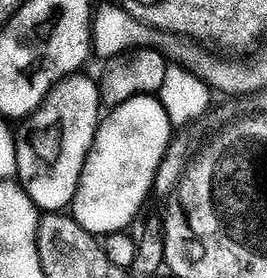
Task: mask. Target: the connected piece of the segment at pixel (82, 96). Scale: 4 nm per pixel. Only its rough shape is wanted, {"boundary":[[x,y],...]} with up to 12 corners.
{"boundary":[[101,86],[53,88],[16,147],[37,210],[67,210],[102,120]]}

